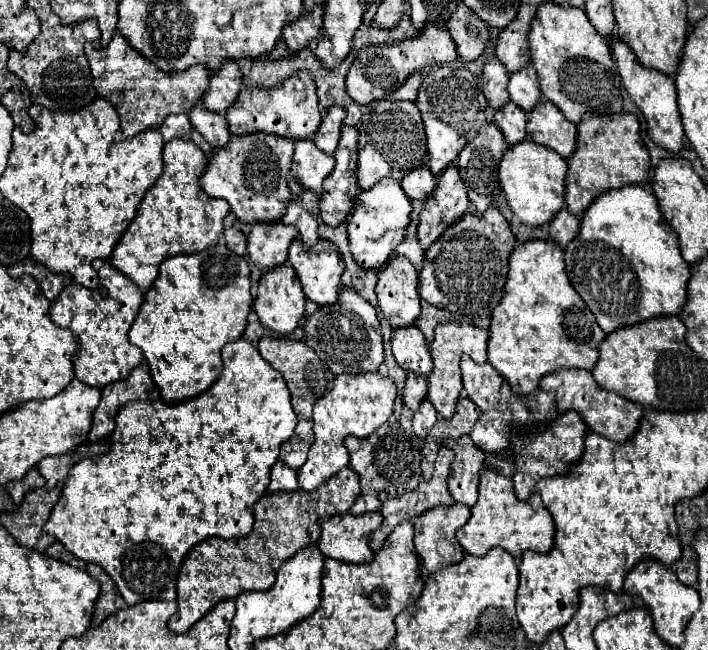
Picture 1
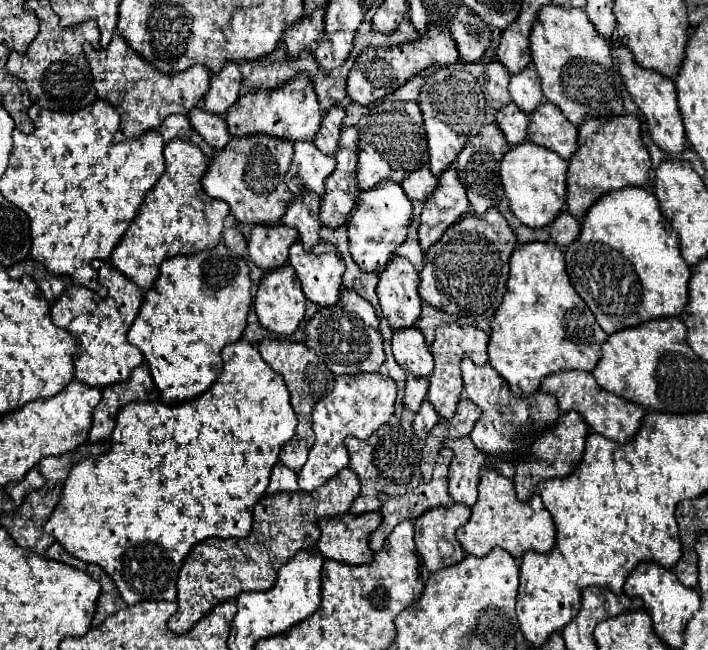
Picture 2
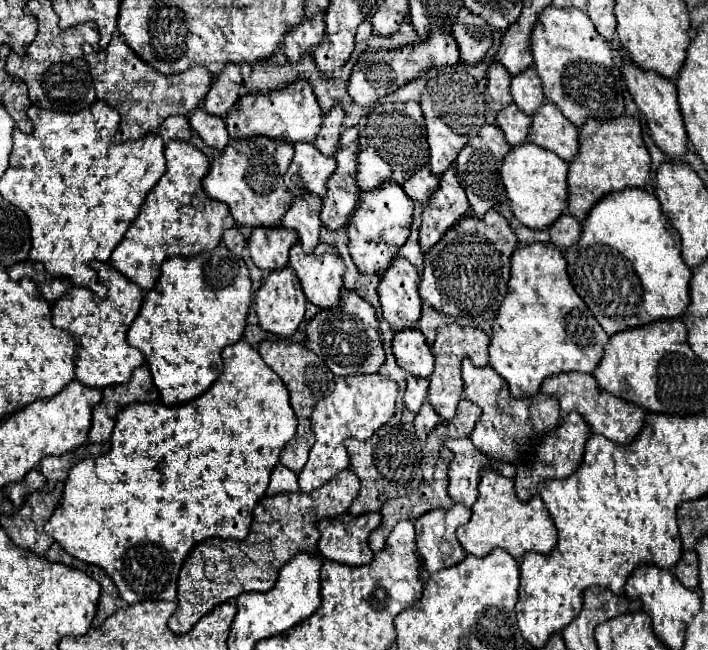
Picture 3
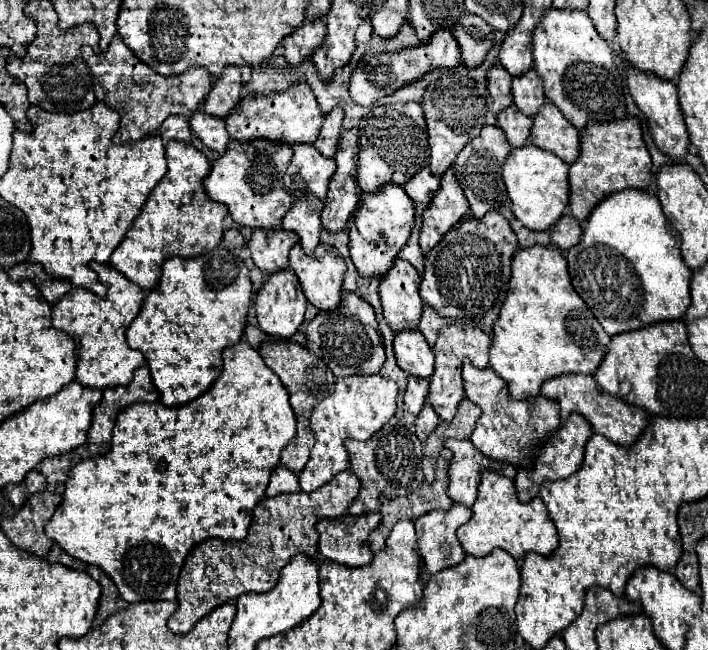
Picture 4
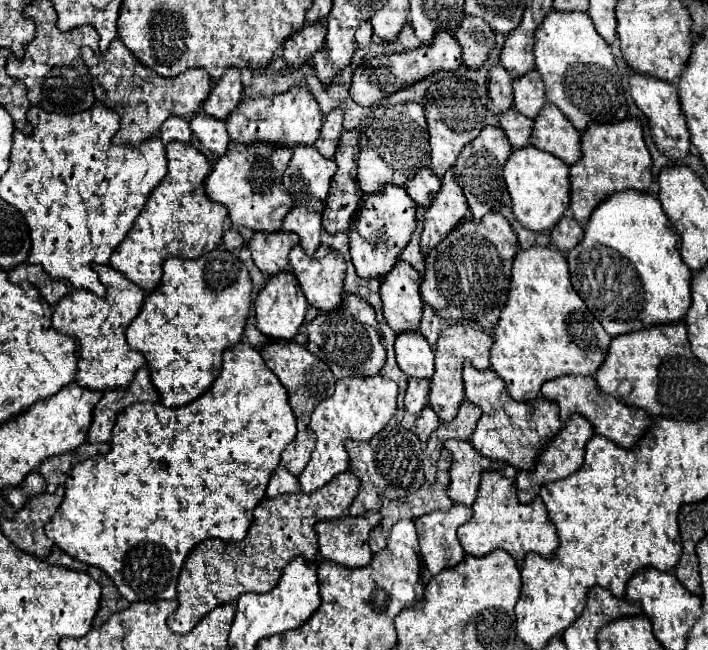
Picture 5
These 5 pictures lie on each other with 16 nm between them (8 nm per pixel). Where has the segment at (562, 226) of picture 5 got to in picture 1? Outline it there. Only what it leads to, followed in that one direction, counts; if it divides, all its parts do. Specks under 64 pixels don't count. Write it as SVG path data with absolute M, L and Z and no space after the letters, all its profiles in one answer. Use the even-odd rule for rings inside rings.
M564 210L560 212L560 216L556 216L556 220L552 220L548 230L550 230L552 242L556 242L560 248L566 248L578 236L580 220L572 216L568 210Z

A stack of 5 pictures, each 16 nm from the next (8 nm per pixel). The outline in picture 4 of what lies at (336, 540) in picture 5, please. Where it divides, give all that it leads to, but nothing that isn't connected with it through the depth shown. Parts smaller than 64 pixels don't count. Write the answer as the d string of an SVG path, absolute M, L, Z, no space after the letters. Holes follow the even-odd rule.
M364 512L360 516L340 516L334 520L320 520L318 528L318 550L324 558L338 564L358 568L372 560L368 548L368 534L380 524L378 512Z

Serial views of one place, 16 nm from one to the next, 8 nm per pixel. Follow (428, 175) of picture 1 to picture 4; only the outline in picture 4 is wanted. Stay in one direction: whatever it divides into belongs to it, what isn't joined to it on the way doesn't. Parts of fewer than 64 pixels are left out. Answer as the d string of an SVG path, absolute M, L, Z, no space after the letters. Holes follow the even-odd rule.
M422 168L412 180L408 180L408 184L404 184L404 190L406 194L418 202L418 204L424 204L428 206L434 192L440 188L440 178L438 176L432 176L430 168Z

